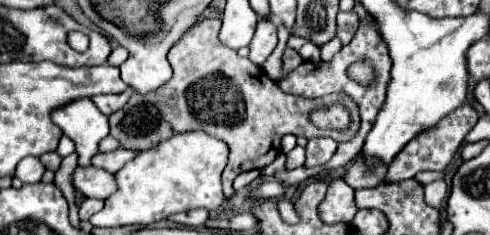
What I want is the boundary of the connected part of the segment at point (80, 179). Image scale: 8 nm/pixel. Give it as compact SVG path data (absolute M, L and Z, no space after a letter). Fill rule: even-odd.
M76 168L74 172L74 186L76 190L86 198L100 198L106 200L114 190L118 190L118 184L114 182L114 174L100 170L100 168Z

